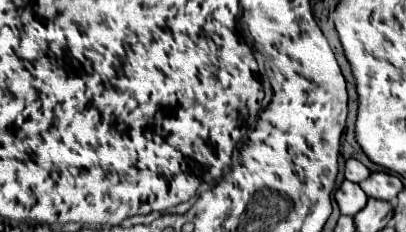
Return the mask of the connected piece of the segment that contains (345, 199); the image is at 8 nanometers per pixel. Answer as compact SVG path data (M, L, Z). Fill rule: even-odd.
M344 180L336 192L336 202L338 202L342 214L354 216L356 212L360 212L366 206L368 196L364 194L364 190L358 184Z

